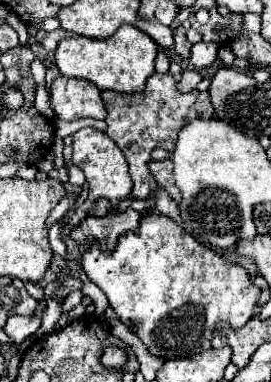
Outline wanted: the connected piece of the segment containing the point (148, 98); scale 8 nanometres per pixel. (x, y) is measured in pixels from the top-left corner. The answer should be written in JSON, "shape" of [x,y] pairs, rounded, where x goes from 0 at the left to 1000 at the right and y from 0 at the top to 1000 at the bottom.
{"shape":[[[557,194],[542,209],[542,225],[528,241],[506,246],[461,246],[461,241],[417,241],[380,236],[373,241],[387,283],[395,283],[395,340],[387,351],[439,382],[454,408],[476,424],[476,450],[491,466],[491,503],[483,513],[498,524],[535,524],[557,497],[579,492],[572,466],[550,445],[557,398],[572,387],[601,387],[616,398],[638,393],[638,372],[661,351],[661,340],[705,319],[712,309],[786,309],[786,277],[771,267],[764,241],[705,236],[668,241],[653,230],[653,215],[631,194]]]}

